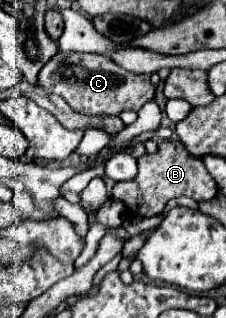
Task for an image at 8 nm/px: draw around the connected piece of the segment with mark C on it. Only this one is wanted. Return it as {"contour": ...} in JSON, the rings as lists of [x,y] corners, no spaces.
{"contour":[[[57,53],[39,73],[39,87],[61,95],[71,109],[83,115],[119,115],[125,109],[139,111],[153,95],[151,75],[127,73],[115,61],[97,53]]]}

